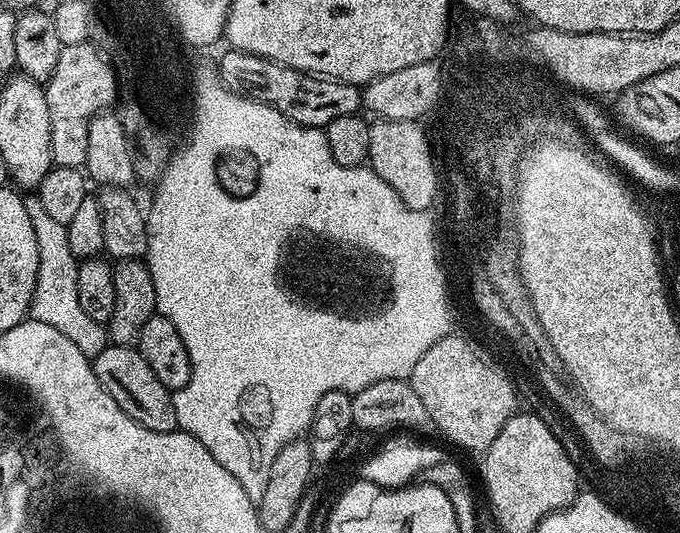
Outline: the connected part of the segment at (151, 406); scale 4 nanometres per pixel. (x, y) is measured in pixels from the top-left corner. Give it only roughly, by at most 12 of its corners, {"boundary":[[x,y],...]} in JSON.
{"boundary":[[109,343],[98,382],[146,430],[175,432],[172,392],[139,347]]}

